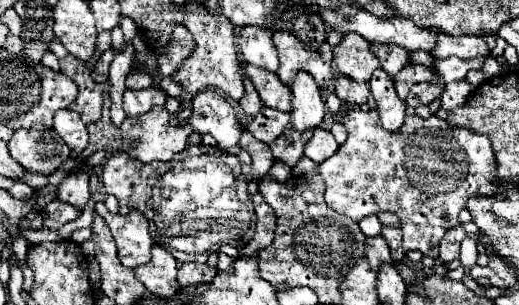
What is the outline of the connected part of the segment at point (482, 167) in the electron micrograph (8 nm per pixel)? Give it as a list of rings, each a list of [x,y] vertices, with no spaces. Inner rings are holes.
[[[349,109],[343,117],[343,127],[347,129],[347,141],[337,149],[337,153],[325,163],[317,165],[311,159],[301,159],[295,167],[295,175],[313,175],[323,173],[323,181],[327,185],[325,203],[353,221],[361,221],[367,215],[375,215],[379,211],[391,211],[399,217],[399,225],[403,229],[403,249],[417,249],[427,257],[439,255],[439,241],[447,227],[455,227],[459,211],[465,209],[469,197],[493,197],[501,183],[497,179],[497,163],[493,155],[491,141],[485,135],[473,133],[463,127],[453,127],[447,121],[431,115],[429,119],[421,119],[417,115],[405,117],[403,127],[397,133],[389,133],[381,127],[379,115],[375,109]]]

